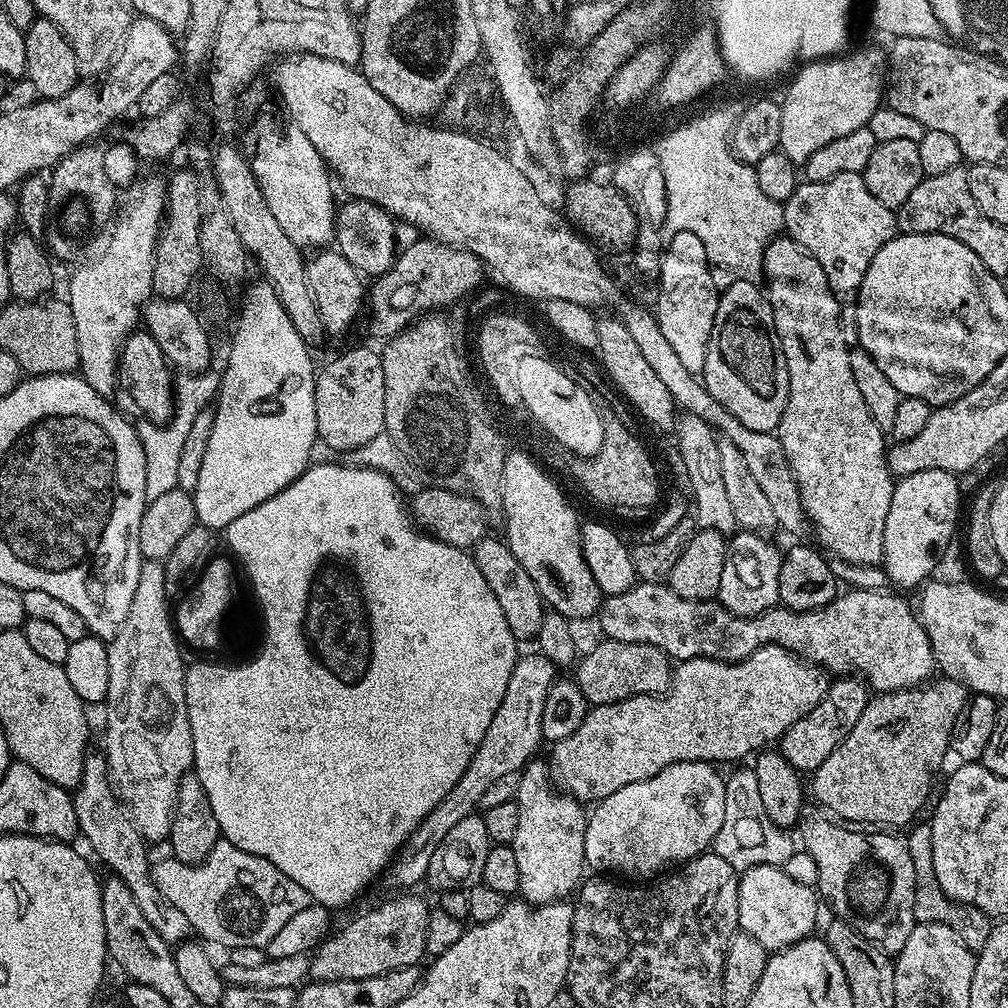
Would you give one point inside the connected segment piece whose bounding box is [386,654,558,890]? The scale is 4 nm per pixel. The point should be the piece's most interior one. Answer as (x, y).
(515, 733)

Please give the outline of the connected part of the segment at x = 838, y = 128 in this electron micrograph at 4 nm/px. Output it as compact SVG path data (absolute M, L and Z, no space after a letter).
M860 48L851 52L805 63L801 67L804 69L791 77L788 97L781 103L780 144L786 158L797 161L799 165L806 163L810 154L826 142L834 142L834 138L843 138L845 134L854 134L854 130L867 128L874 110L882 106L888 70L885 49Z

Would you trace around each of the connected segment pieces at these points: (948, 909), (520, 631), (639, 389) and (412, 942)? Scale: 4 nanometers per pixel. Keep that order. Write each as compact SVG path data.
M917 823L911 829L912 833L907 833L906 839L910 858L914 862L914 874L916 875L916 893L914 894L914 918L917 924L941 924L950 926L958 938L974 954L980 953L982 946L990 939L990 934L994 927L993 917L987 916L982 910L978 910L969 904L960 904L957 900L951 900L938 886L938 878L934 878L934 838L932 837L931 823Z
M484 535L472 545L470 555L478 570L482 570L482 578L486 578L486 586L494 590L494 598L498 598L498 606L502 606L502 614L506 614L506 626L510 626L512 635L520 642L535 641L539 637L540 627L544 621L546 605L540 599L540 591L534 586L530 574L522 570L522 562L518 562L518 558L514 558L507 543L499 535L496 536Z
M604 314L597 319L598 326L598 342L595 351L600 352L600 360L598 364L606 373L607 379L620 387L620 392L653 424L656 428L673 427L674 421L677 419L677 406L672 401L670 390L666 390L666 385L660 381L658 374L654 374L654 370L646 362L646 358L642 358L642 350L638 350L637 343L630 335L630 330L626 330L626 326L612 314Z
M416 894L393 895L396 897L386 901L381 908L372 908L369 912L354 917L345 928L337 927L315 949L308 965L309 977L326 982L361 980L419 965L419 960L426 956L424 947L430 904L422 897L412 895Z

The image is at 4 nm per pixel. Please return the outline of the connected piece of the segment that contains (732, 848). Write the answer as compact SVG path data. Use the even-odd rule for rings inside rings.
M751 767L740 768L731 777L725 779L726 786L726 814L722 817L722 830L718 830L714 850L730 866L737 870L774 864L782 866L786 858L794 851L794 844L785 829L774 826L766 809L762 806L762 794L758 794L758 778Z

